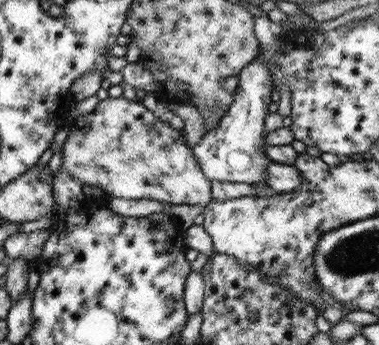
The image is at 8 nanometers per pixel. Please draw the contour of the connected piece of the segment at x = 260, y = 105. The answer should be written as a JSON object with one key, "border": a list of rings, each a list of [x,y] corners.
{"border":[[[252,60],[239,71],[236,78],[237,86],[232,104],[224,113],[221,123],[203,133],[202,138],[191,147],[192,157],[196,159],[198,169],[209,182],[265,183],[264,166],[269,160],[265,151],[262,151],[261,137],[264,135],[262,133],[264,118],[271,103],[272,74],[264,62]]]}

